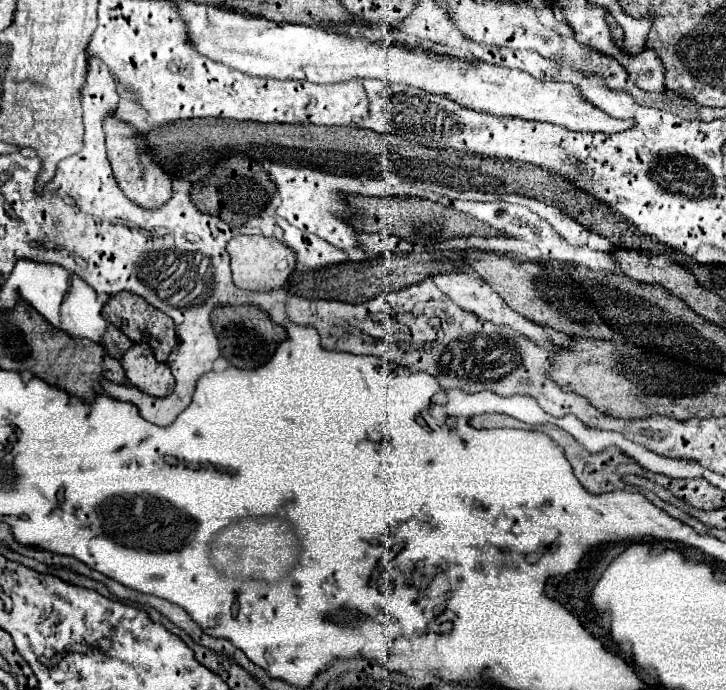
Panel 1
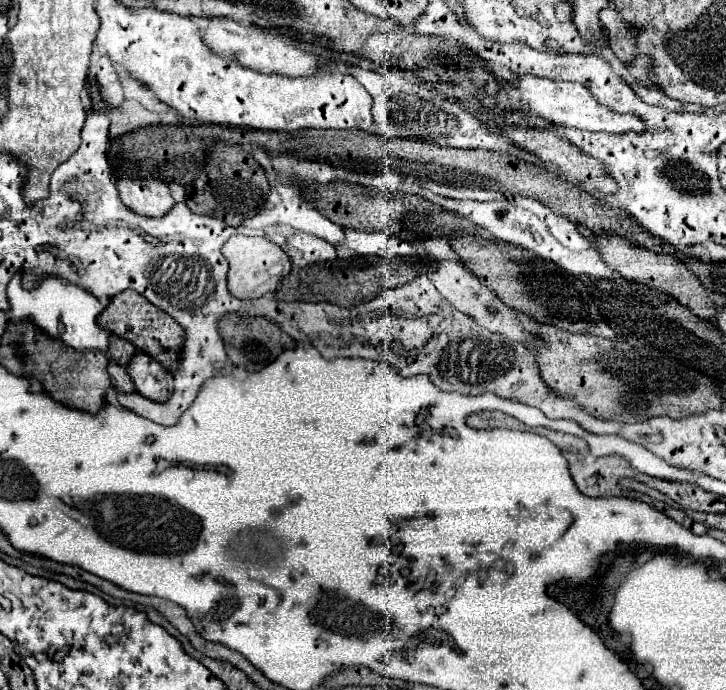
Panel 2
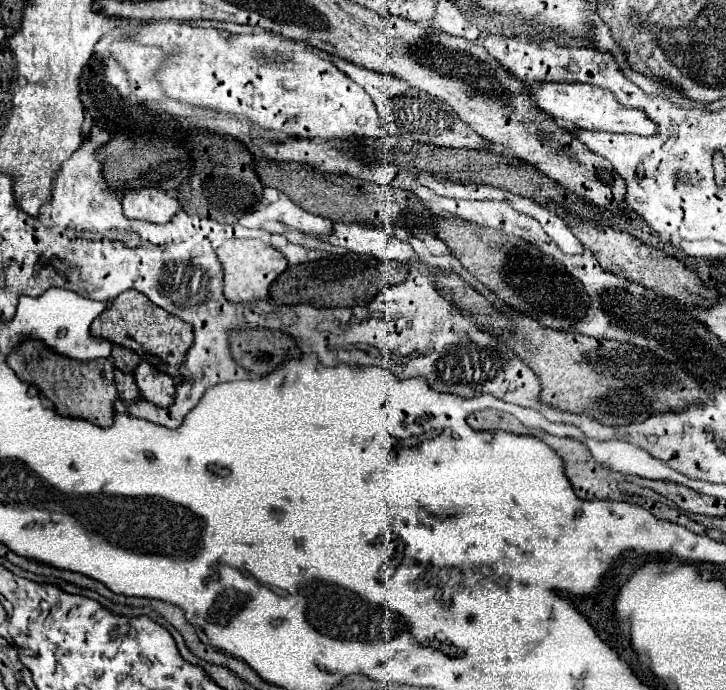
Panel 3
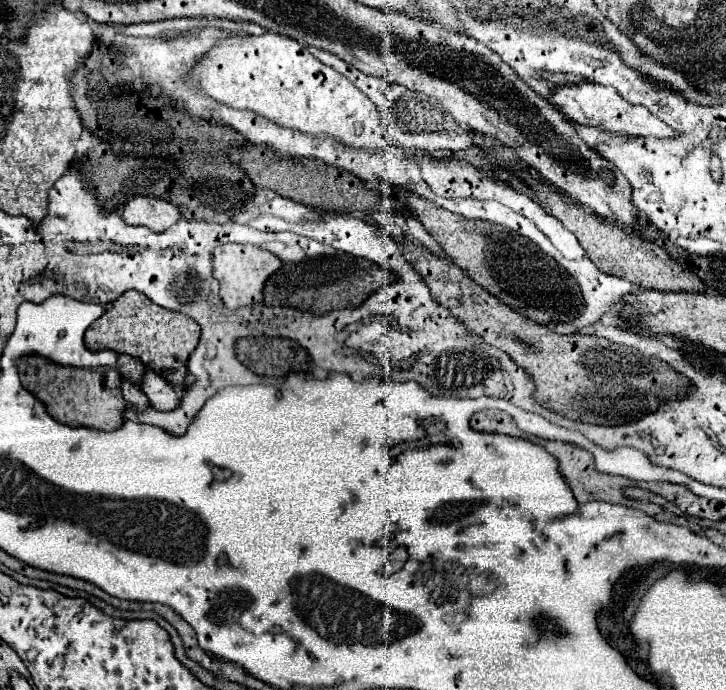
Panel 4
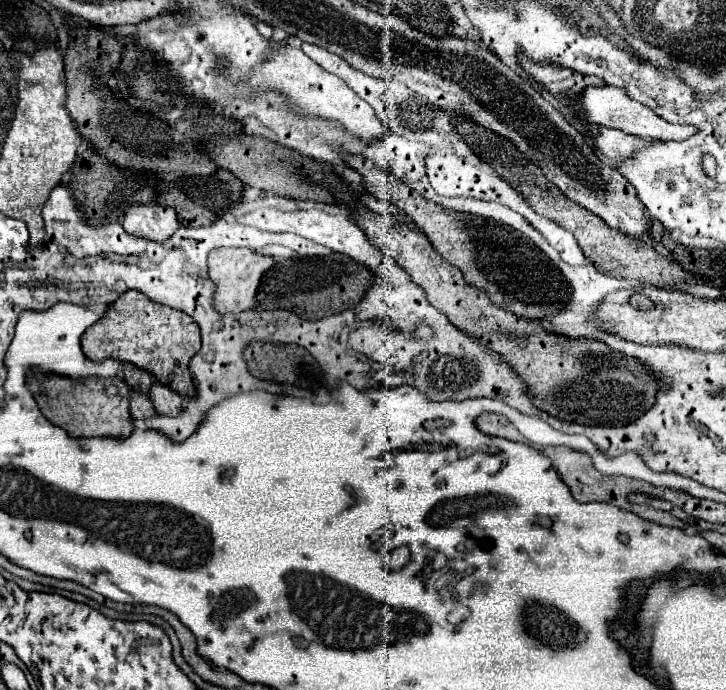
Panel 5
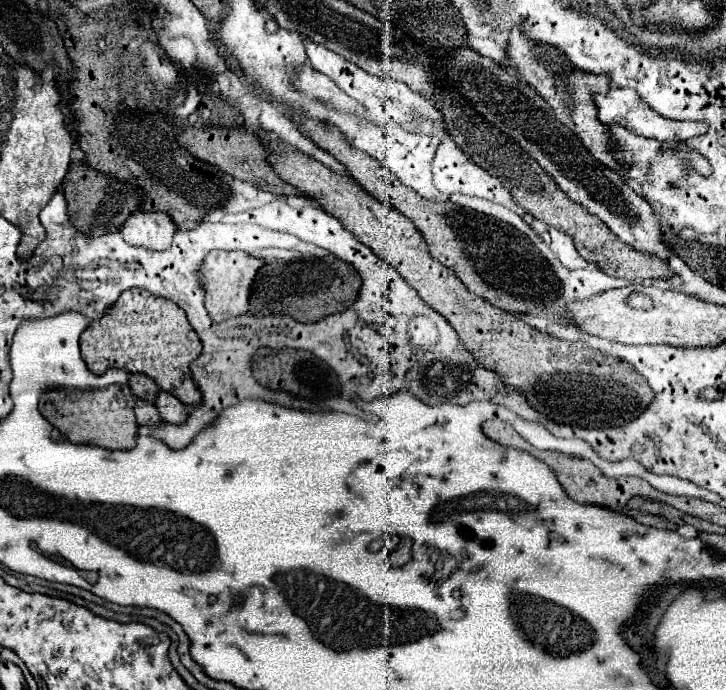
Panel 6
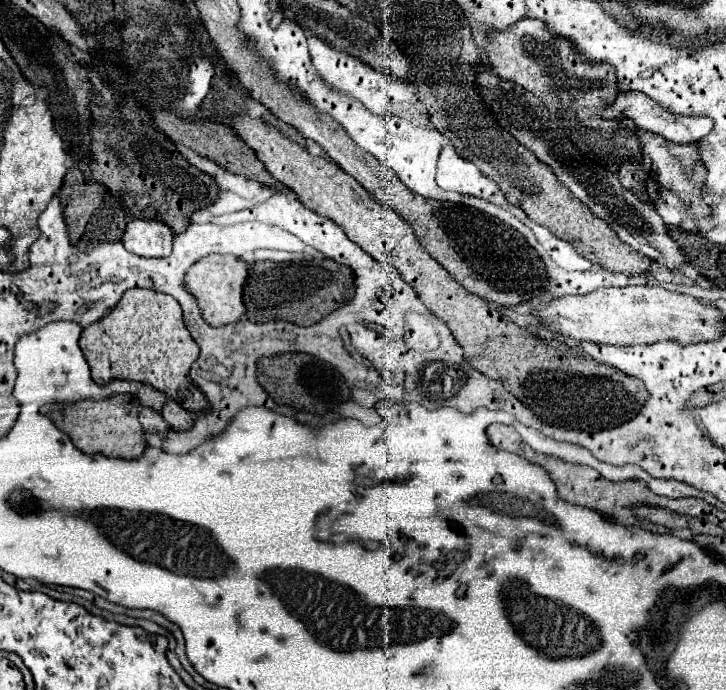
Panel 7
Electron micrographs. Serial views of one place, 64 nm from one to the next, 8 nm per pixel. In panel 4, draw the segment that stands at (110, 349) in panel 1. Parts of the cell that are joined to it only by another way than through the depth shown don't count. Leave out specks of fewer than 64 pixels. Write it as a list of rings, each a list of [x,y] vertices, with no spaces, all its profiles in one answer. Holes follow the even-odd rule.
[[[118,356],[118,370],[120,370],[124,380],[130,380],[132,384],[140,386],[142,376],[146,372],[146,366],[140,360],[132,358],[132,356]]]

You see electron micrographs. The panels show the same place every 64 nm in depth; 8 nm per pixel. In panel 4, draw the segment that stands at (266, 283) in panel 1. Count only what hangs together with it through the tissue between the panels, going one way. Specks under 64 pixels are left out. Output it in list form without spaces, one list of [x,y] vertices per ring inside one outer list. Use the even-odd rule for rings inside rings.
[[[224,244],[212,252],[212,266],[214,276],[220,282],[220,298],[224,300],[226,308],[242,308],[248,304],[262,302],[262,288],[270,274],[280,268],[280,258],[268,250],[262,250],[252,244]]]

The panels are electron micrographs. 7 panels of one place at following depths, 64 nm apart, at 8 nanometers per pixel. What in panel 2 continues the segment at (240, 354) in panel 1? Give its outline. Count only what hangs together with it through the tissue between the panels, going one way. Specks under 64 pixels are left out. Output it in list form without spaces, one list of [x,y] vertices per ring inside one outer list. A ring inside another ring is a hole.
[[[236,314],[224,316],[220,320],[220,334],[224,336],[230,362],[248,372],[262,370],[268,362],[276,360],[284,350],[290,350],[296,346],[296,342],[278,324],[274,324],[266,318],[240,318]]]

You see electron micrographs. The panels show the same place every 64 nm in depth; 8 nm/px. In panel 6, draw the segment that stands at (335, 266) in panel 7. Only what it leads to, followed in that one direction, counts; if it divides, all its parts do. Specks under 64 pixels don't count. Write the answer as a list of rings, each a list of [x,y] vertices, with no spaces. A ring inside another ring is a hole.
[[[328,254],[326,258],[314,260],[298,260],[298,262],[266,262],[250,292],[250,314],[252,316],[268,316],[270,314],[286,314],[298,322],[318,322],[324,316],[336,314],[346,310],[356,298],[360,290],[360,276],[358,272],[338,260],[336,256]],[[326,274],[326,276],[324,276]],[[342,296],[342,298],[340,298]],[[342,302],[342,306],[340,306]]]

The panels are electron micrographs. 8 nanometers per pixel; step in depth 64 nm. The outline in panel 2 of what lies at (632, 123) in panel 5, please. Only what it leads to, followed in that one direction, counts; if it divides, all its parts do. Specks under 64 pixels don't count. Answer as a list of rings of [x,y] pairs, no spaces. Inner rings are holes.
[[[518,76],[516,82],[508,82],[498,78],[502,84],[502,90],[498,90],[494,96],[484,96],[482,102],[486,106],[490,104],[500,104],[502,108],[518,110],[524,116],[530,118],[544,118],[550,124],[560,124],[560,126],[572,126],[578,130],[590,130],[590,132],[610,132],[610,134],[622,134],[622,132],[642,132],[646,126],[638,116],[632,114],[618,114],[612,112],[608,106],[600,104],[592,92],[584,84],[574,84],[574,82],[556,82],[548,78],[538,78],[538,76]]]

